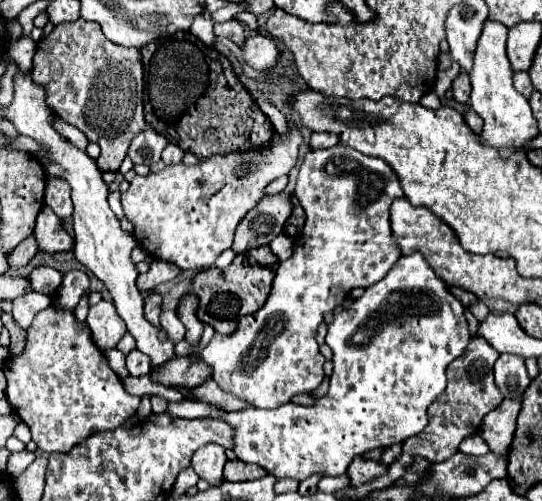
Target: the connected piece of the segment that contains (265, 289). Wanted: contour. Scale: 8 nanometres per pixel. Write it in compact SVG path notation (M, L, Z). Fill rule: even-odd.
M262 245L258 249L250 249L246 253L236 255L232 265L226 269L210 267L210 269L200 271L192 283L192 291L200 297L198 317L204 323L210 323L216 329L216 333L228 333L228 327L232 327L234 317L256 313L266 303L278 263L280 261L270 251L270 247Z

